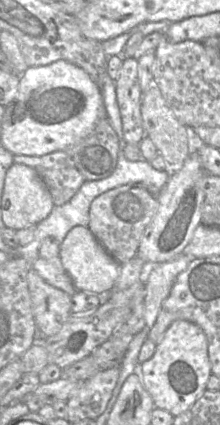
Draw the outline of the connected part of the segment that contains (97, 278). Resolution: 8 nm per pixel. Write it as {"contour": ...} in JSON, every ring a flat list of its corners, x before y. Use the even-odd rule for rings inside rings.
{"contour":[[76,226,67,233,60,243,59,258,77,290,105,296,119,276,119,264,104,250,88,227]]}

